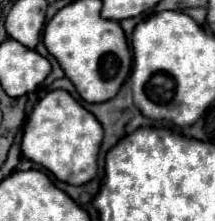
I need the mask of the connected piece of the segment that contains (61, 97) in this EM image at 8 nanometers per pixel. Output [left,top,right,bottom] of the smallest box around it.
[22,90,104,186]

